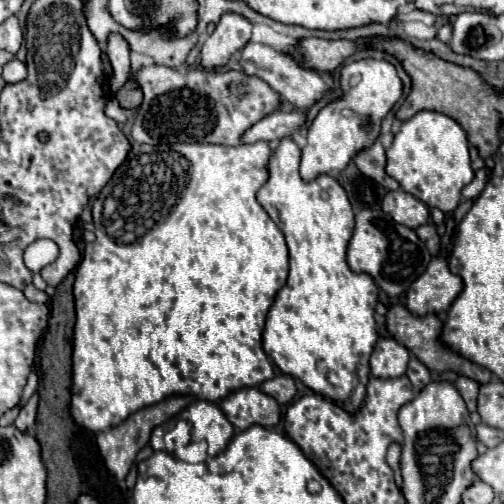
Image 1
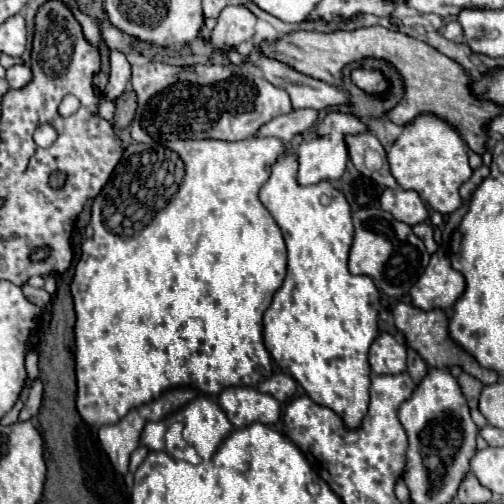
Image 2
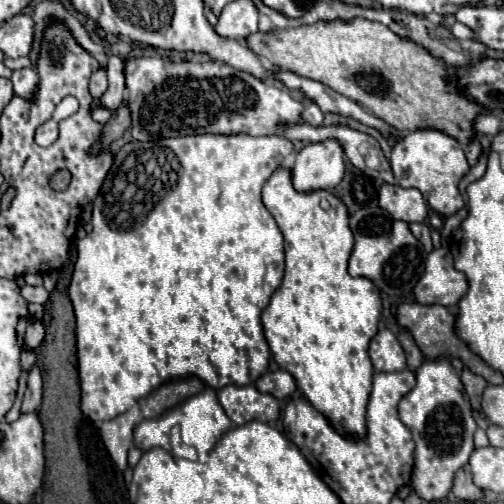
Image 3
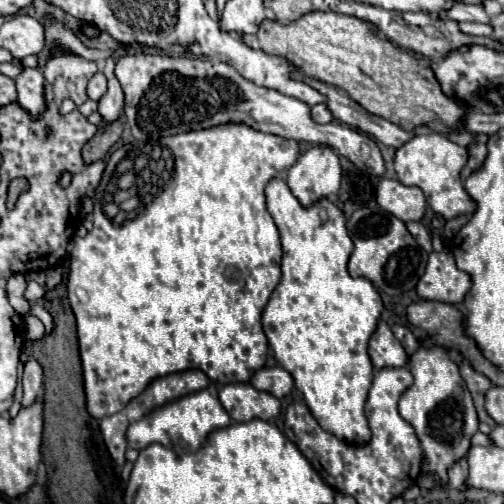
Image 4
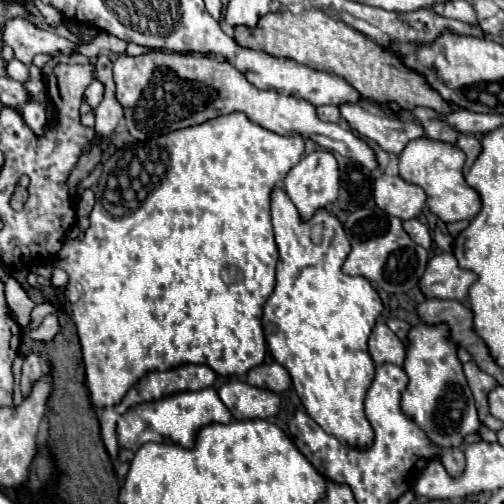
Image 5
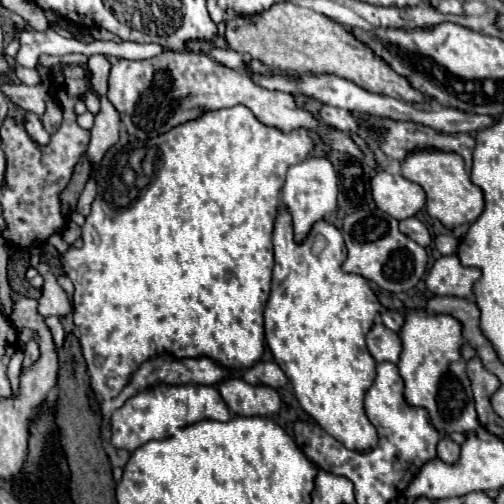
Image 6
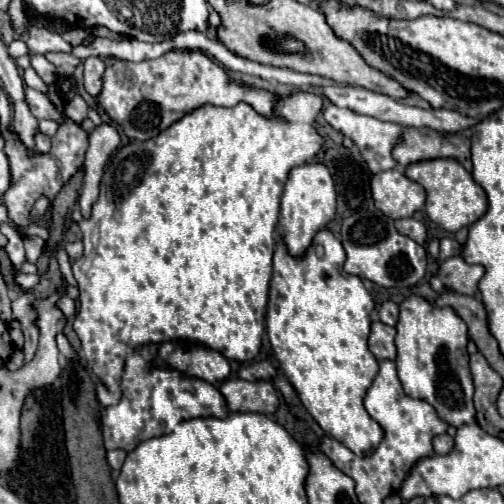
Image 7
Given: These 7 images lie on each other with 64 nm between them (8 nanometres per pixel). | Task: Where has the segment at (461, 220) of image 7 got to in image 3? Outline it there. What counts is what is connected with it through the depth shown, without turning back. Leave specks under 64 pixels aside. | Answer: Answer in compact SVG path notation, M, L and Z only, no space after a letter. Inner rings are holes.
M436 130L408 132L402 140L396 142L390 156L390 166L396 176L396 182L404 188L418 188L428 206L438 214L452 216L460 208L464 208L464 198L458 190L458 184L470 166L466 162L466 154L460 142L450 136L444 136L444 132Z

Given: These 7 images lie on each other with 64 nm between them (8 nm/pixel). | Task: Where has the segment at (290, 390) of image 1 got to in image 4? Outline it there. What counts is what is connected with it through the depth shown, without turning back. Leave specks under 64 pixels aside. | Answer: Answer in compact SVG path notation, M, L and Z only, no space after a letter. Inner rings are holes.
M264 366L260 370L254 372L254 376L250 378L250 384L254 388L260 388L264 392L272 392L276 398L282 398L286 394L290 394L290 390L294 388L294 380L292 376L280 368L280 366Z

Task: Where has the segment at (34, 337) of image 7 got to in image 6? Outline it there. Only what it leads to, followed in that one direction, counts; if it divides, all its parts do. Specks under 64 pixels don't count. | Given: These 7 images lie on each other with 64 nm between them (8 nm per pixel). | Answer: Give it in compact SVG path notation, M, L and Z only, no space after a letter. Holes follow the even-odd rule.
M36 338L28 340L28 344L26 344L26 348L24 348L24 366L32 364L32 360L36 360L38 354L40 354L40 350L38 350L38 342L36 342Z

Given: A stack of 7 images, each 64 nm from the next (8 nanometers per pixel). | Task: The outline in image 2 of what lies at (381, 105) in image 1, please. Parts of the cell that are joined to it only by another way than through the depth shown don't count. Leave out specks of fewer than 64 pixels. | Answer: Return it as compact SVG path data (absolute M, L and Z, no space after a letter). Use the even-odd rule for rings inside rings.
M364 68L354 70L352 80L370 94L384 94L388 90L388 82L386 82L384 74L378 70L364 70ZM346 112L328 114L316 126L316 134L320 138L312 138L312 140L300 144L300 148L298 148L298 154L296 154L296 160L298 160L298 184L300 186L310 186L310 184L318 184L322 180L328 180L328 182L338 180L344 174L346 162L348 162L344 134L358 134L358 132L366 132L366 126L356 116L346 114Z

